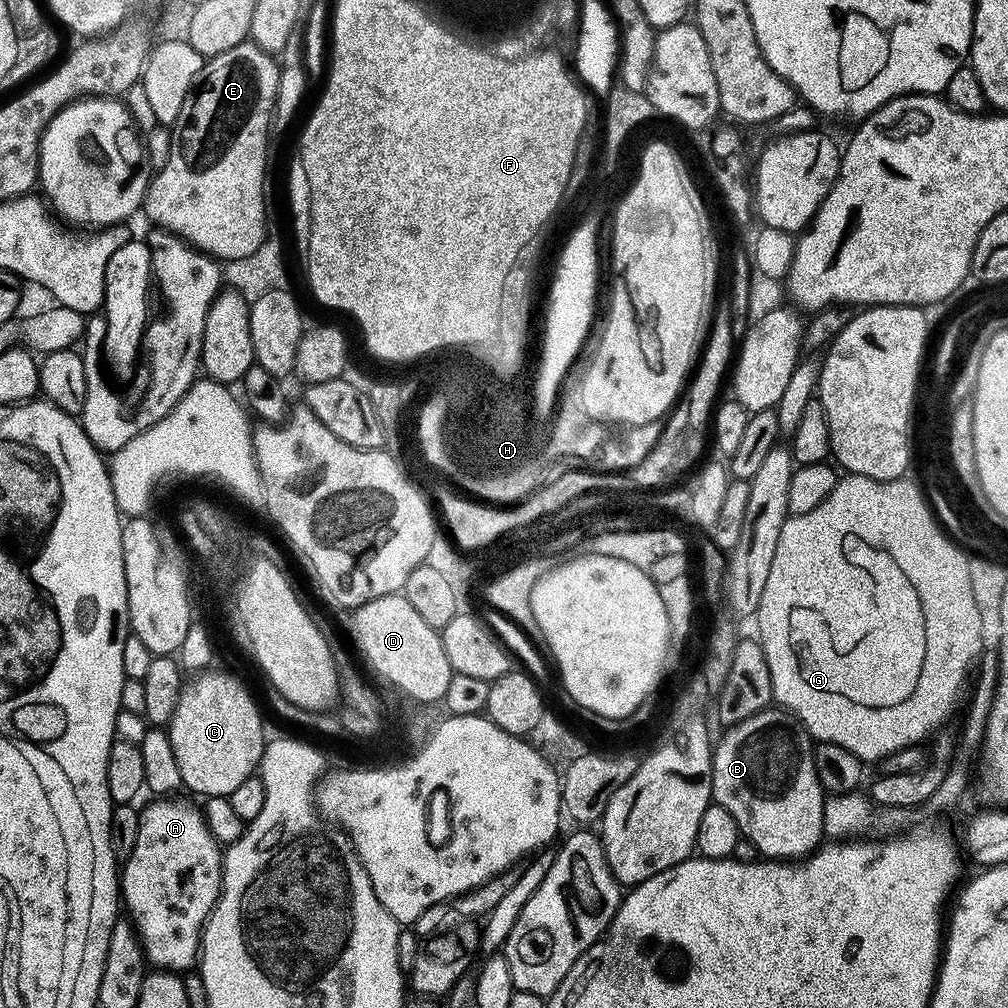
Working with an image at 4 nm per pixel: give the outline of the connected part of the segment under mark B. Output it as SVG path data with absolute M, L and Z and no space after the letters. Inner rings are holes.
M769 706L761 712L754 713L752 717L748 717L744 721L738 721L732 727L725 727L722 733L724 733L724 737L715 741L712 754L712 798L715 803L721 804L726 810L730 810L730 814L734 814L734 822L738 822L741 837L754 842L756 851L761 857L781 862L792 862L797 858L804 858L815 852L820 847L822 837L825 835L823 830L823 806L826 793L824 787L820 784L818 770L814 766L814 741L808 735L808 731L801 726L799 720L792 713L785 712L779 706Z

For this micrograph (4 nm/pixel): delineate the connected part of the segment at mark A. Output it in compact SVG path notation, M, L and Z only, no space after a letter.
M156 798L153 804L142 808L138 842L123 861L119 878L122 904L127 919L140 937L145 961L153 969L184 974L197 967L204 924L220 896L222 845L210 834L199 807L195 808L188 800L176 799L180 798Z

